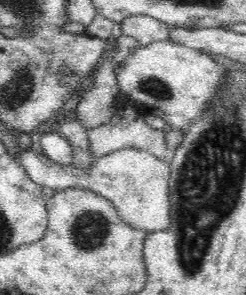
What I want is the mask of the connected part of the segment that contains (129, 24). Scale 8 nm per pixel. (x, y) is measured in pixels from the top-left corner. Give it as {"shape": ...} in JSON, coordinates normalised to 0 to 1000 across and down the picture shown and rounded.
{"shape":[[[541,54],[516,61],[488,81],[500,115],[520,125],[557,132],[565,153],[606,156],[614,142],[646,142],[683,129],[695,95],[671,78],[634,64],[614,64],[606,54]]]}

